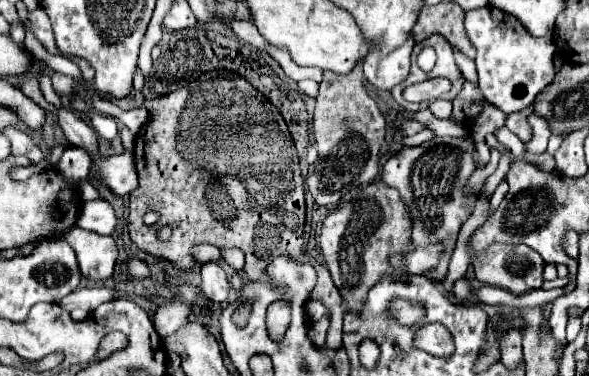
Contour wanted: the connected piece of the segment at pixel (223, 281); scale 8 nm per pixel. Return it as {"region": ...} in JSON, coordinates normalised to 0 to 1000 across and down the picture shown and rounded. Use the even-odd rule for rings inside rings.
{"region":[[[351,697],[341,713],[341,782],[365,803],[375,809],[385,798],[385,782],[392,771],[385,723],[368,702],[368,697]]]}

